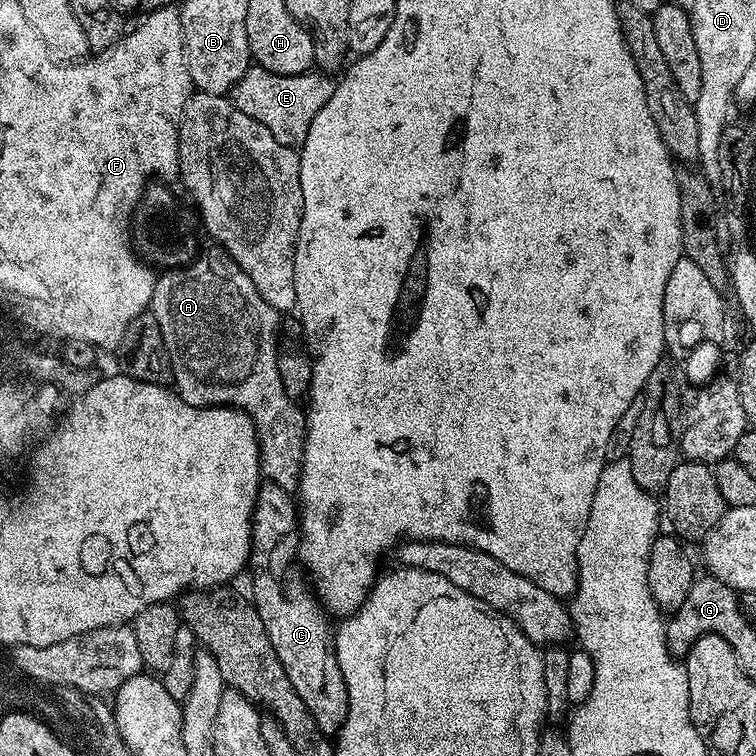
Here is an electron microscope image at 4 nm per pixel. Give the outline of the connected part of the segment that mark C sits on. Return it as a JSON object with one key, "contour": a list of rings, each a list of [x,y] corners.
{"contour":[[[261,483],[252,511],[250,599],[258,610],[258,618],[262,618],[262,626],[266,626],[266,638],[270,638],[278,662],[282,662],[286,678],[290,678],[290,686],[294,686],[298,698],[306,702],[306,710],[310,710],[314,722],[318,722],[318,730],[332,738],[346,722],[346,682],[336,657],[333,621],[298,559],[299,547],[298,504],[293,493],[280,484]]]}

